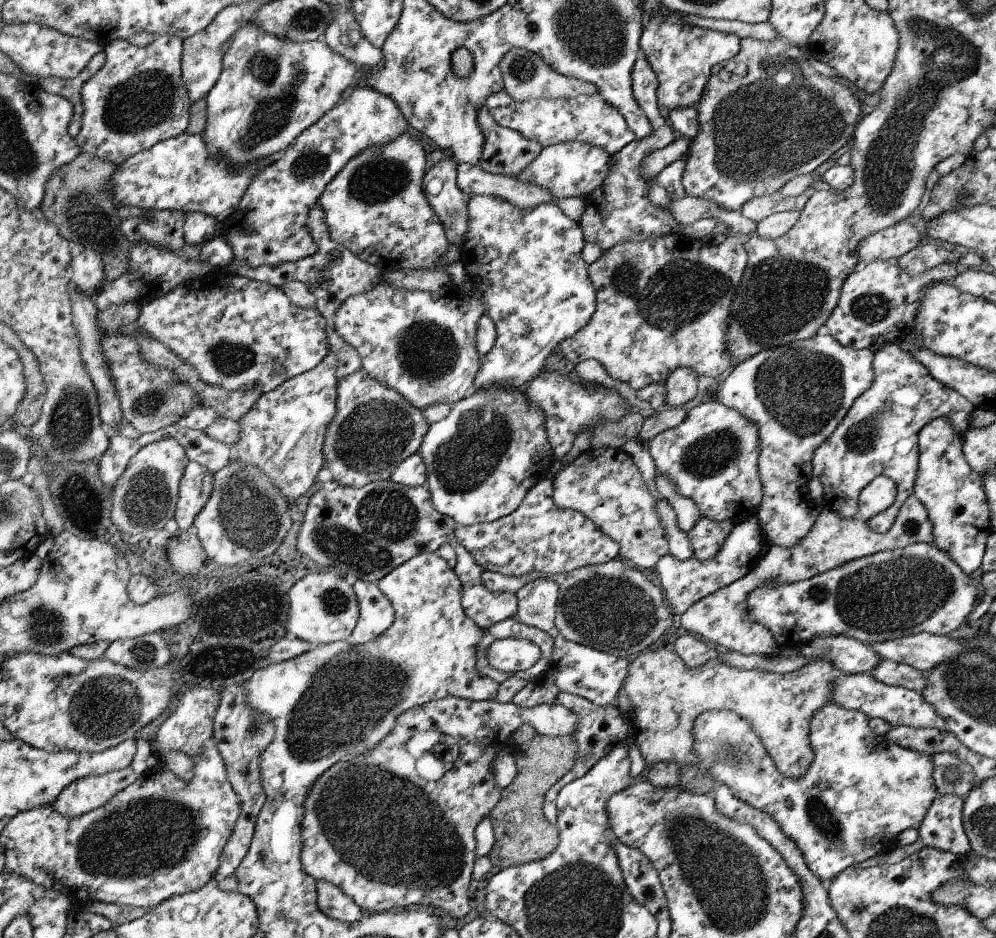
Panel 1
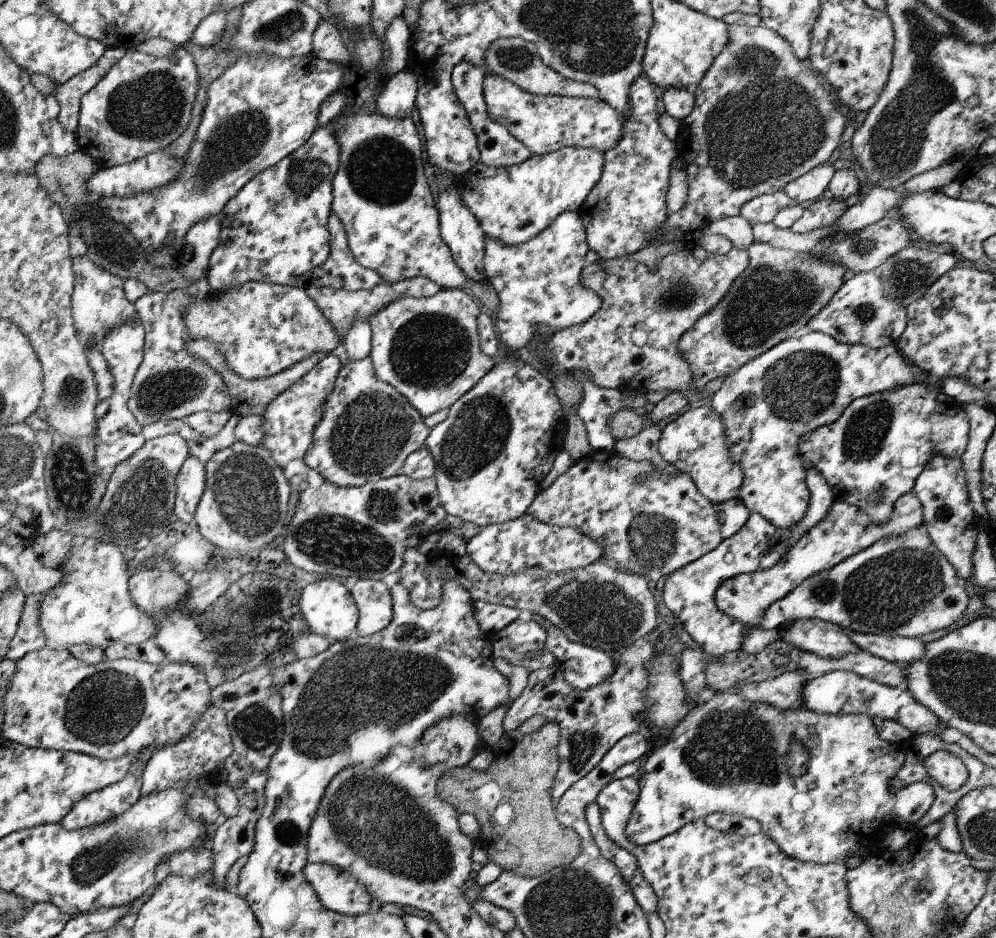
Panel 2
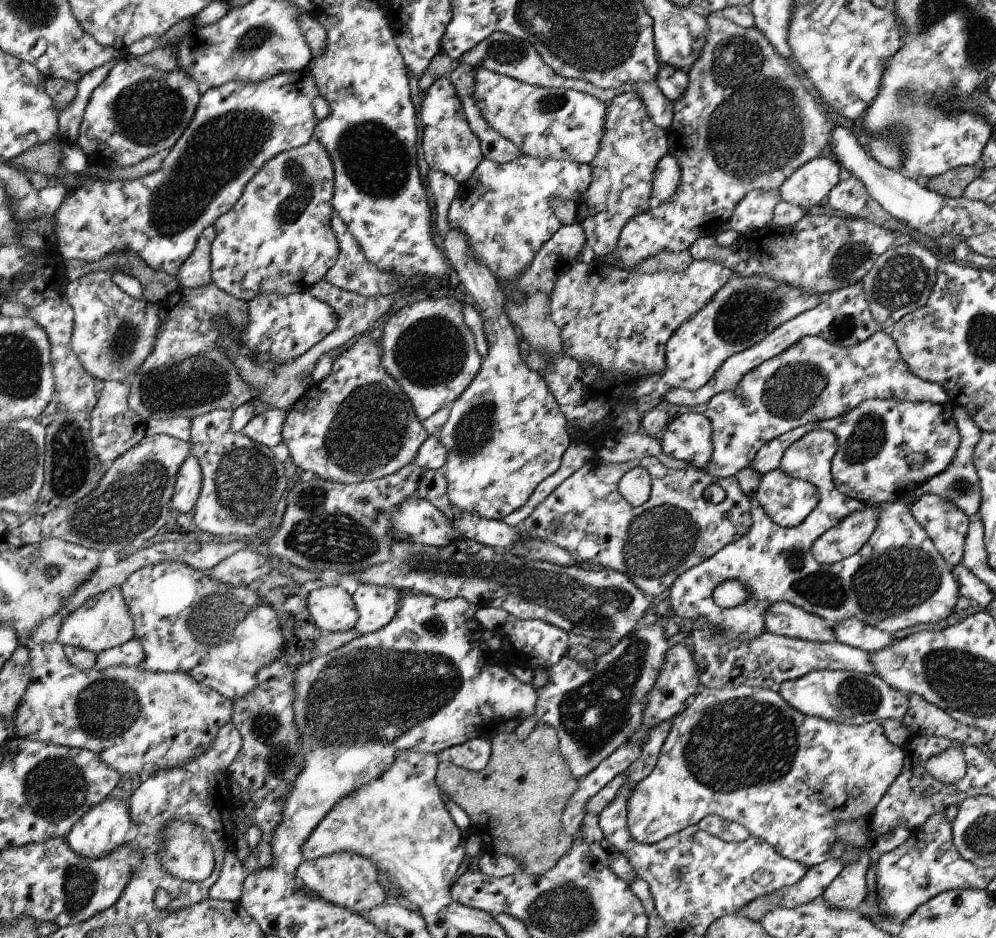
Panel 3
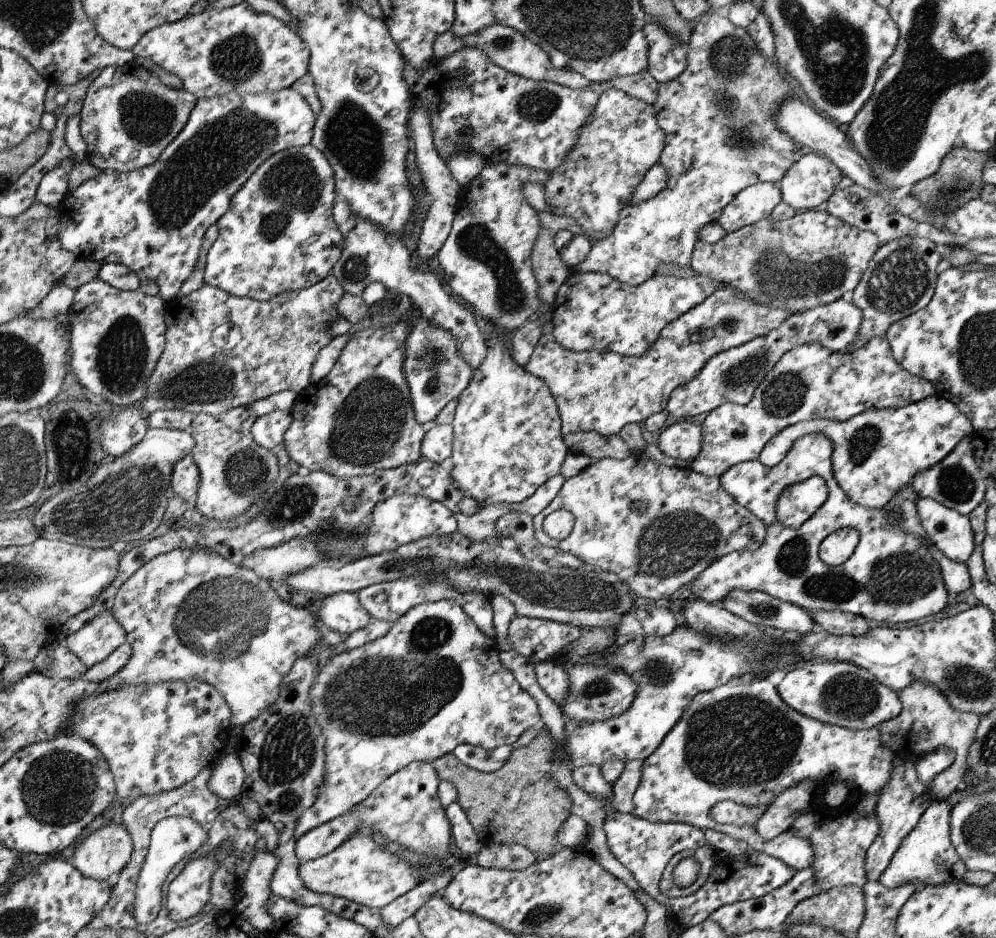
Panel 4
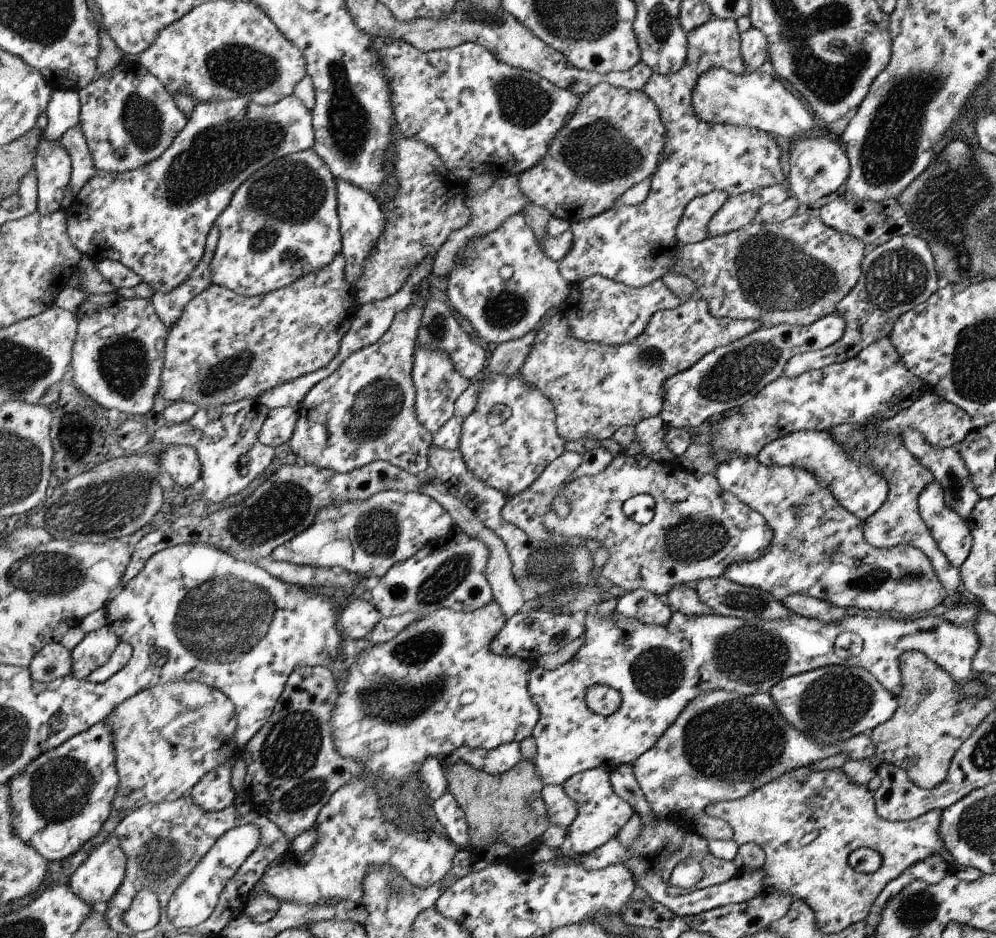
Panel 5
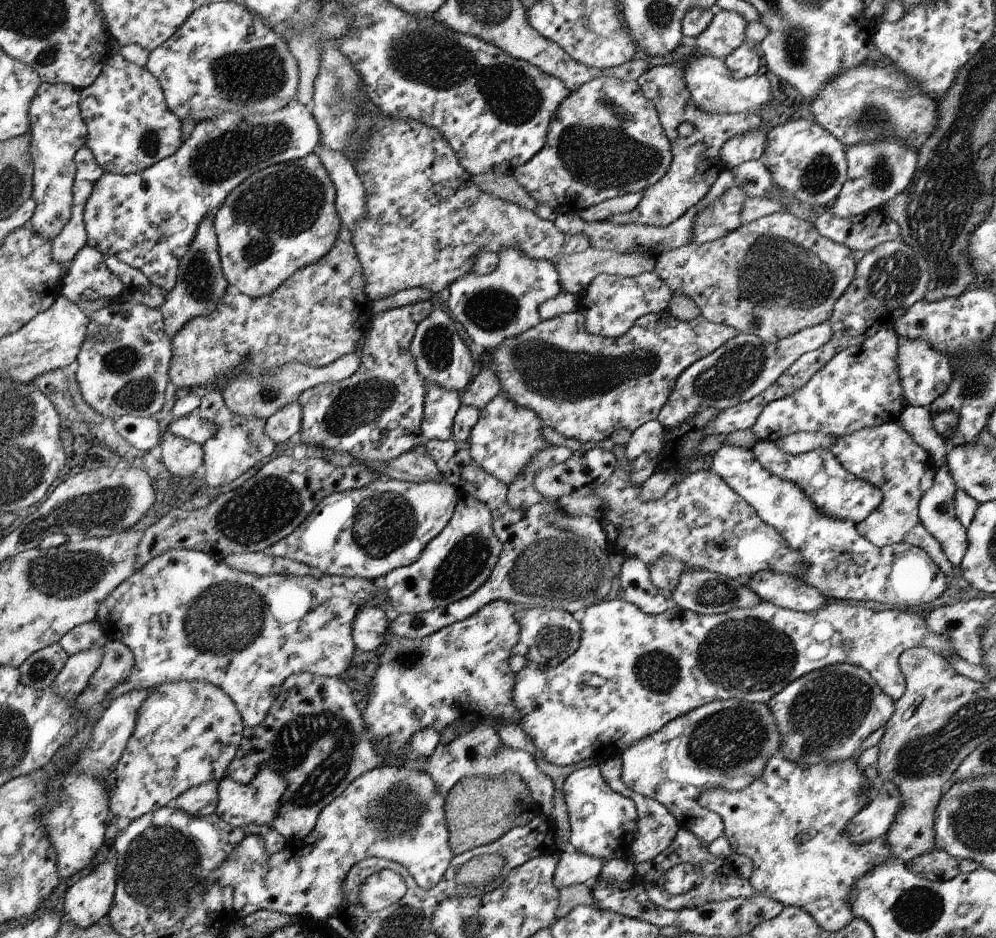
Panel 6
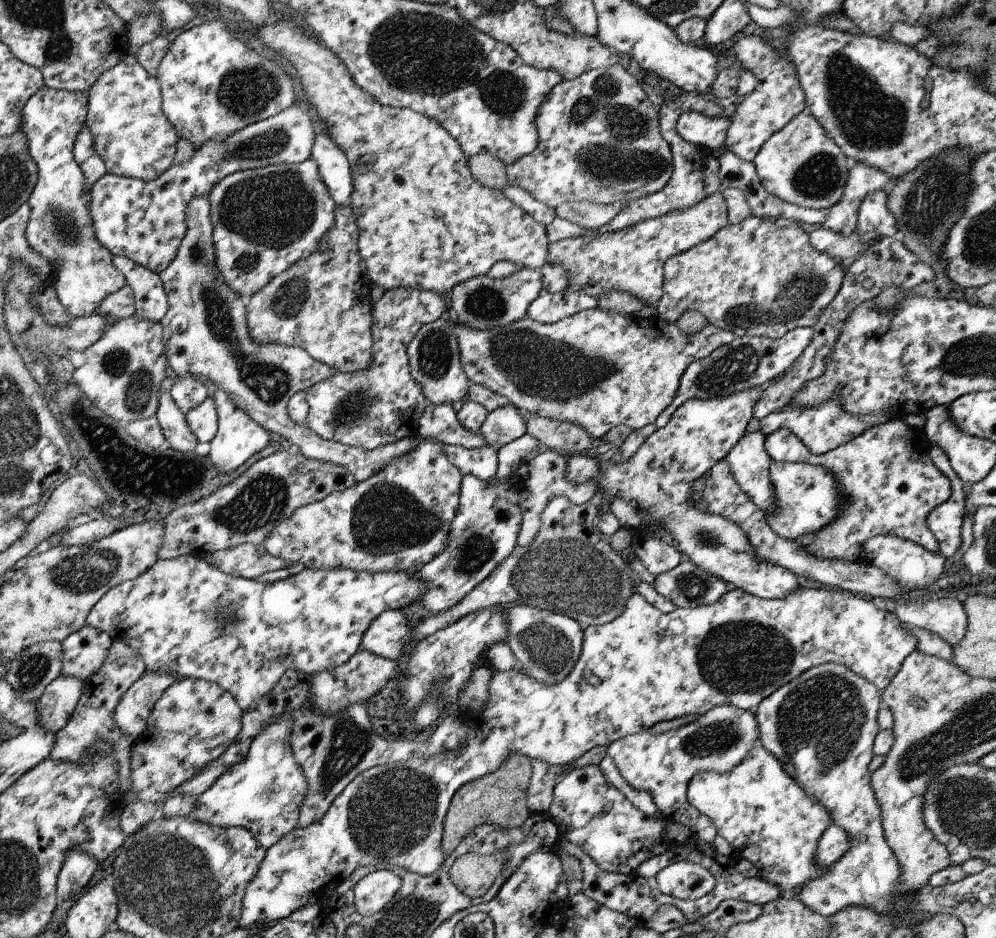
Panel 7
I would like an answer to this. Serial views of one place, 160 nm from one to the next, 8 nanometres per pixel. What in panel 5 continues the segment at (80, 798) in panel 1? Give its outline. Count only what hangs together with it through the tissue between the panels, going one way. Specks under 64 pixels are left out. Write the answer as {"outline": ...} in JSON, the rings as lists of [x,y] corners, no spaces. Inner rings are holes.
{"outline":[[[108,841],[91,852],[86,860],[68,878],[70,889],[84,903],[89,903],[91,910],[103,907],[118,890],[125,876],[126,858],[121,843]]]}

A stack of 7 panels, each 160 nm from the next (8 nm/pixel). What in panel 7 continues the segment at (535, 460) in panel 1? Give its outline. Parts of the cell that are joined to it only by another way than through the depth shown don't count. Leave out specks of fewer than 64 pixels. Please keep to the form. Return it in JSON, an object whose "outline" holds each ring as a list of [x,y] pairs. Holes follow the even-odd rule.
{"outline":[[[511,404],[489,411],[477,434],[486,440],[485,444],[497,450],[526,434],[523,414]]]}

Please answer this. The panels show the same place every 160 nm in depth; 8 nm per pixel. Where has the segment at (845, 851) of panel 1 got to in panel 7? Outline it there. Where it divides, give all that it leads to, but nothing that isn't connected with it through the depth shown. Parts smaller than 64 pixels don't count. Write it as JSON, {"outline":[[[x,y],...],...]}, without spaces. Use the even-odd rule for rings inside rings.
{"outline":[[[729,704],[717,705],[703,715],[699,715],[694,721],[675,730],[671,729],[658,735],[651,734],[651,732],[645,730],[620,738],[607,747],[606,754],[613,759],[619,774],[632,787],[646,792],[651,797],[656,812],[666,822],[675,821],[682,824],[690,830],[691,835],[699,842],[711,843],[717,834],[717,830],[710,818],[695,810],[695,807],[692,807],[686,798],[686,789],[689,788],[689,781],[695,777],[695,774],[703,771],[729,772],[735,765],[738,765],[747,757],[747,754],[753,749],[753,744],[757,743],[757,738],[759,738],[759,730],[755,714]]]}

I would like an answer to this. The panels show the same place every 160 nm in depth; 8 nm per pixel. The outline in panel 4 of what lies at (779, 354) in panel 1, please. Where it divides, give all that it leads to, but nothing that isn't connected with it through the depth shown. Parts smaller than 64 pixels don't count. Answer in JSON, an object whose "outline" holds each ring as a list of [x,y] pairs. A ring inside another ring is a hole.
{"outline":[[[884,336],[872,338],[861,348],[848,353],[830,351],[819,343],[805,343],[779,358],[746,405],[723,403],[707,414],[701,424],[702,446],[698,456],[691,460],[690,468],[708,477],[718,477],[730,466],[757,459],[763,445],[789,425],[813,419],[849,421],[864,410],[898,409],[933,394],[934,386],[927,379],[912,375],[893,357],[889,342]],[[820,476],[790,486],[782,492],[775,507],[778,521],[790,529],[799,528],[828,497],[825,481]]]}

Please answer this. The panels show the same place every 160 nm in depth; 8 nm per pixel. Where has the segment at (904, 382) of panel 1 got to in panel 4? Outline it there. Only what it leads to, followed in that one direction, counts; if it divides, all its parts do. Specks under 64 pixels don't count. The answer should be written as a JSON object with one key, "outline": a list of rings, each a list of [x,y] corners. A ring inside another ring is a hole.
{"outline":[[[933,394],[898,409],[864,410],[849,421],[813,419],[789,425],[763,445],[757,460],[763,466],[775,466],[790,452],[791,445],[799,437],[811,434],[813,430],[833,443],[830,454],[832,475],[846,497],[862,507],[880,509],[922,470],[945,458],[973,428],[952,402]]]}

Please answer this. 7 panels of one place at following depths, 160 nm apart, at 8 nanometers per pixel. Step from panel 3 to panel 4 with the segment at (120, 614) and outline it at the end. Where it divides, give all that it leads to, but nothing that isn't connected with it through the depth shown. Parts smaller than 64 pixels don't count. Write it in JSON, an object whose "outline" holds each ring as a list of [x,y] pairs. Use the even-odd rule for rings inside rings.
{"outline":[[[103,611],[85,623],[79,630],[68,634],[63,644],[87,668],[109,657],[126,640],[126,632],[113,618],[113,612]]]}

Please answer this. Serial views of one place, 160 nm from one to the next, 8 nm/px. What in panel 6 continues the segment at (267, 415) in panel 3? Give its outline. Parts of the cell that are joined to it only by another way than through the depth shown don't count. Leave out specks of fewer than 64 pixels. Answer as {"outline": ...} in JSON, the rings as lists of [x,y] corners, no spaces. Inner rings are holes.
{"outline":[[[293,401],[273,413],[265,420],[266,435],[274,442],[285,442],[290,438],[296,438],[300,429],[300,404]]]}

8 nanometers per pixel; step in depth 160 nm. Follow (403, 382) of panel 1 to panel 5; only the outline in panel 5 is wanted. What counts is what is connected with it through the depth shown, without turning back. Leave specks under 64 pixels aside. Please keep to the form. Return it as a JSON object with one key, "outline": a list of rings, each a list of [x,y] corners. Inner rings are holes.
{"outline":[[[417,346],[414,348],[413,383],[417,391],[414,398],[415,414],[431,434],[441,429],[454,416],[454,402],[470,386],[467,378],[454,369],[449,355]]]}

